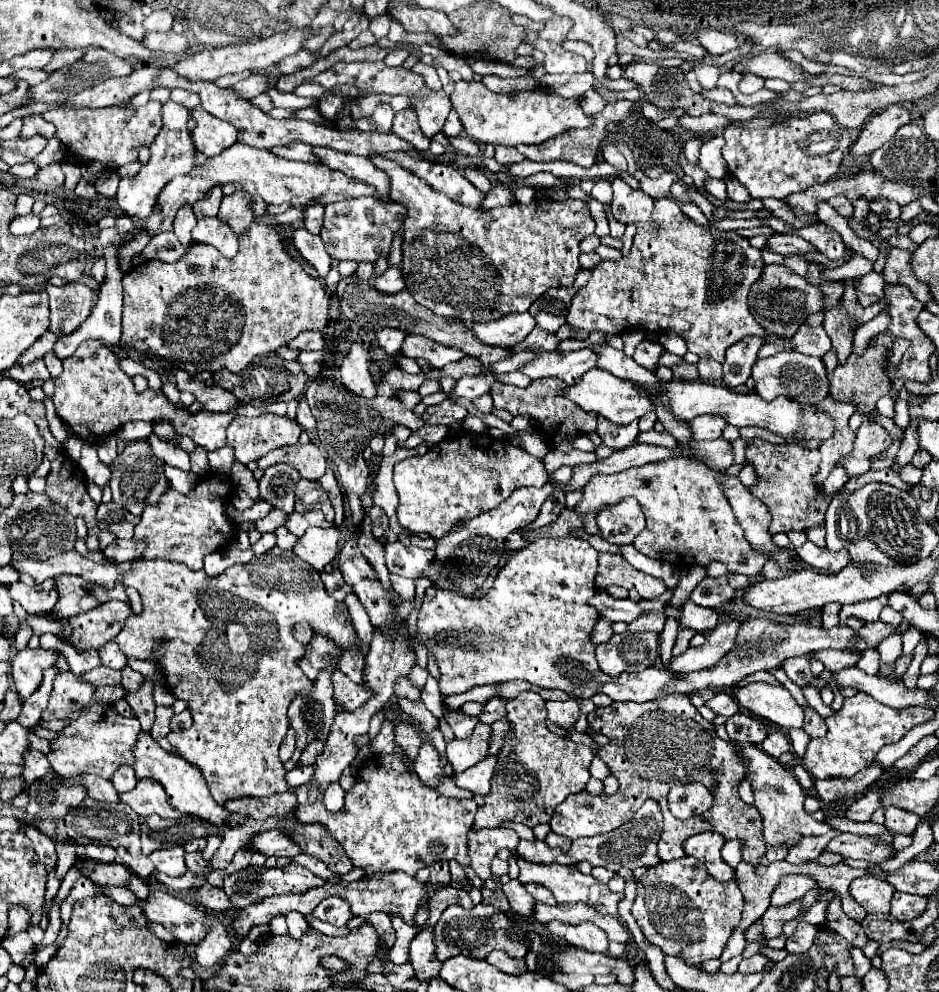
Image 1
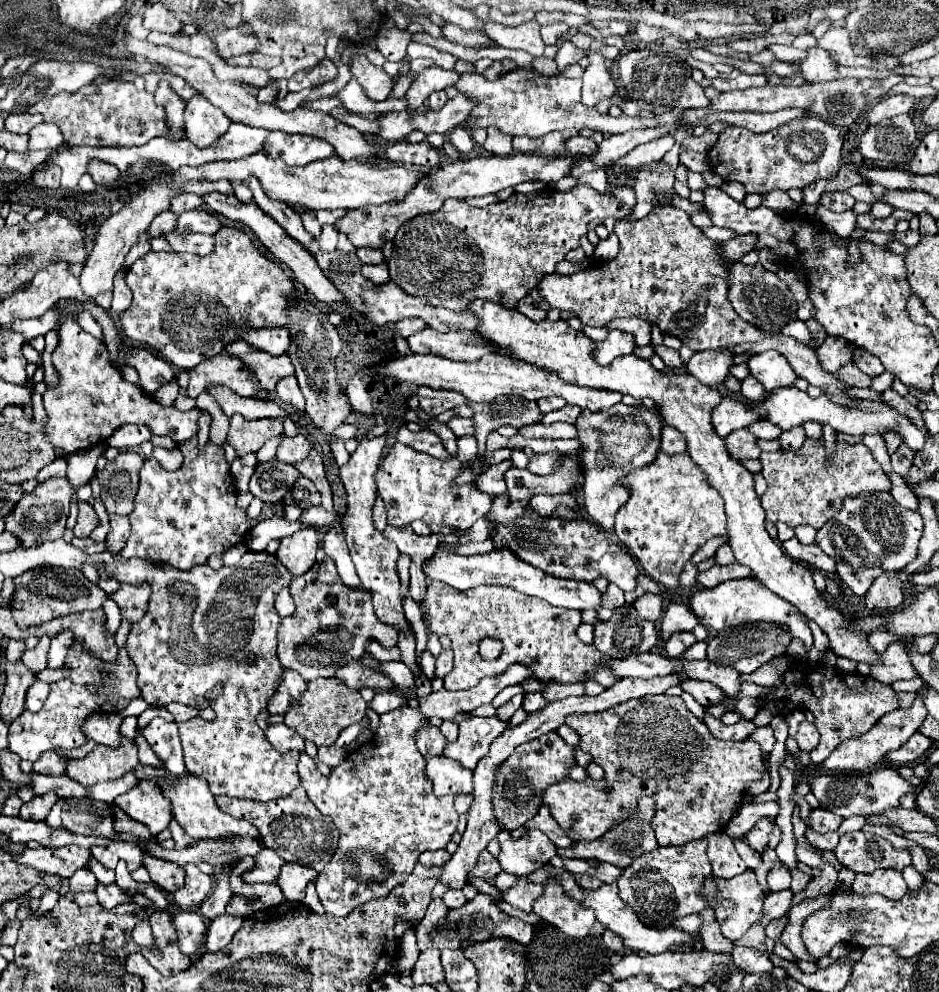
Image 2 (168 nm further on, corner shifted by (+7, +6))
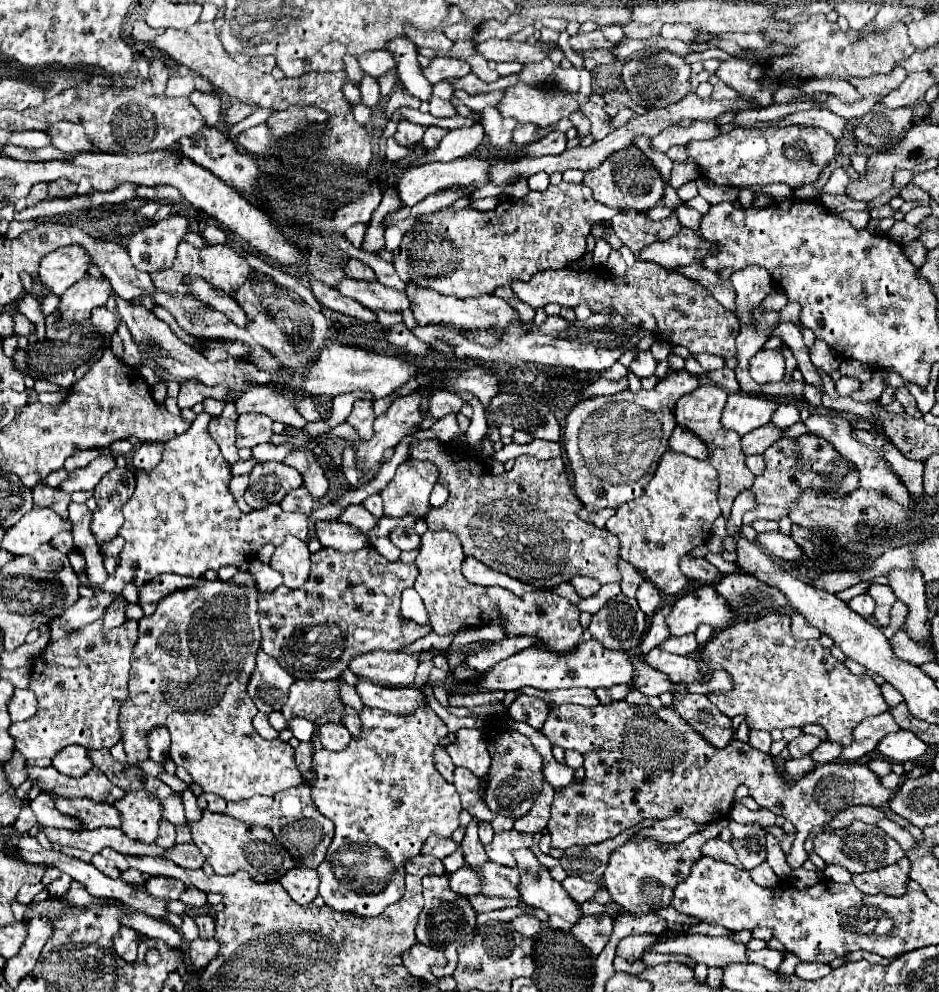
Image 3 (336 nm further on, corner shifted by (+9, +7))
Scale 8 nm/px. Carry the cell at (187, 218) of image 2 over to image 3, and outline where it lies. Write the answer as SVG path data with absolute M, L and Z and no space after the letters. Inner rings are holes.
M168 216L154 226L136 232L126 246L132 264L144 272L156 272L170 268L176 256L176 246L188 230L186 216Z

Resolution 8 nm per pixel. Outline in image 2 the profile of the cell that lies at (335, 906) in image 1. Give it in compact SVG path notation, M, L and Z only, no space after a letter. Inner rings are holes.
M398 707L394 711L380 715L378 733L368 743L364 743L366 747L362 745L350 751L344 763L332 769L330 777L324 777L304 751L300 753L298 775L304 791L308 793L308 799L316 805L316 809L322 815L330 815L340 831L340 843L330 861L336 863L336 869L326 869L324 873L320 873L320 879L316 879L318 897L326 913L330 915L346 917L358 905L378 897L386 897L396 885L406 881L406 877L418 863L420 853L444 849L450 843L452 833L456 831L458 813L454 809L454 795L436 797L432 793L430 783L424 777L424 757L414 741L414 733L422 725L426 725L426 719L410 707ZM364 853L370 853L378 863L364 863ZM350 871L374 871L374 877L378 877L378 881L364 881L360 877L354 877Z

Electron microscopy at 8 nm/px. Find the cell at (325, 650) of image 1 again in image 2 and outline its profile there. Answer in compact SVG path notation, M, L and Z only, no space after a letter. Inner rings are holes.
M324 559L322 563L316 563L308 573L296 577L290 585L290 593L296 603L296 613L288 619L282 619L282 625L278 629L278 659L284 669L298 671L304 681L312 681L316 677L332 677L336 667L346 665L348 661L360 659L364 655L364 641L366 639L378 639L384 647L396 645L396 629L390 625L384 625L376 621L376 615L372 611L370 593L366 589L348 589L338 573L332 559Z

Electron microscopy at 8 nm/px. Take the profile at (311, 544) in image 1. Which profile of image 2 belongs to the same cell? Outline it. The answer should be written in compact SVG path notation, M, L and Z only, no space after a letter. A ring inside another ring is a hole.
M306 527L290 537L280 539L280 549L276 553L278 561L290 569L294 577L306 573L314 565L314 555L318 551L320 531Z

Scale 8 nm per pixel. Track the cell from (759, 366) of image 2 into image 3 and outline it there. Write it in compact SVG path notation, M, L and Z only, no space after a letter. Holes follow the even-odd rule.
M760 350L750 360L748 370L758 384L780 382L784 378L784 356L780 350Z

